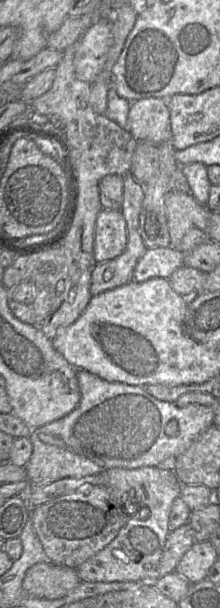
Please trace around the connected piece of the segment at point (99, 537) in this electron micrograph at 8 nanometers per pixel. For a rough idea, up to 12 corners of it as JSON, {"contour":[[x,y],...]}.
{"contour":[[105,486],[35,507],[50,562],[76,569],[126,522]]}

